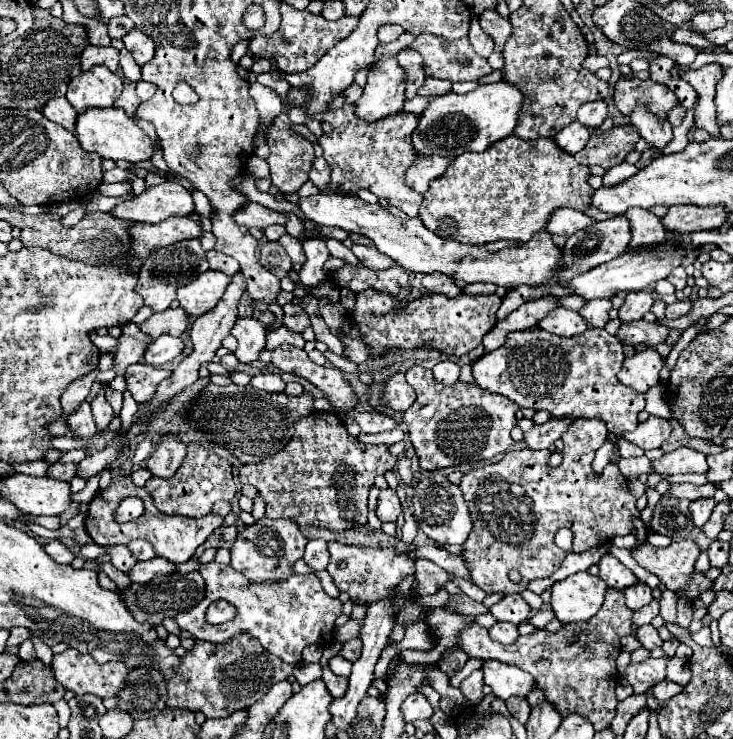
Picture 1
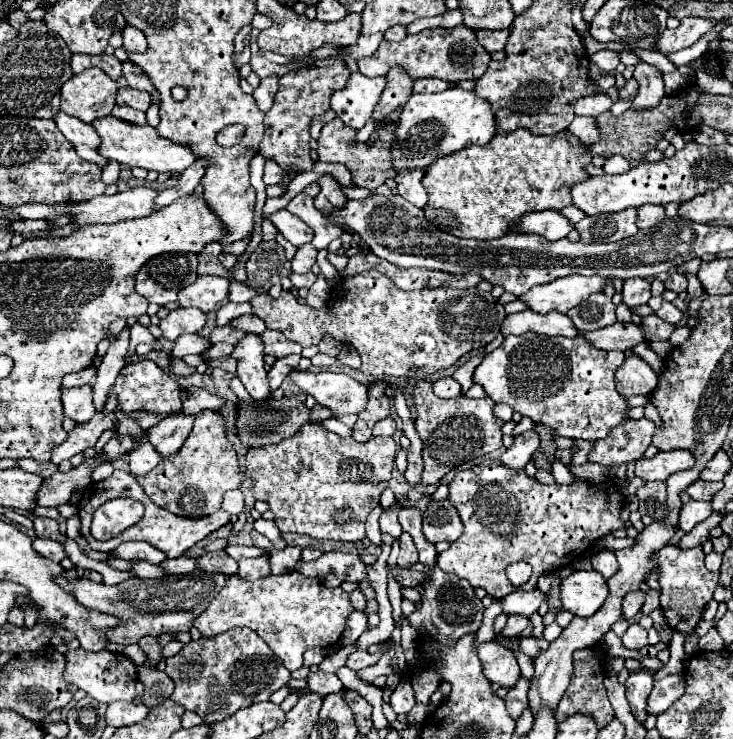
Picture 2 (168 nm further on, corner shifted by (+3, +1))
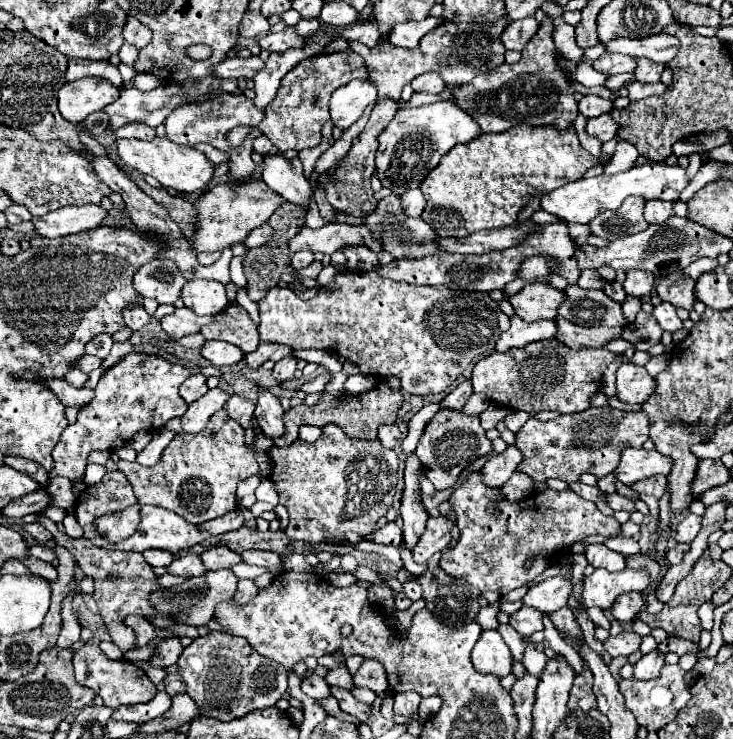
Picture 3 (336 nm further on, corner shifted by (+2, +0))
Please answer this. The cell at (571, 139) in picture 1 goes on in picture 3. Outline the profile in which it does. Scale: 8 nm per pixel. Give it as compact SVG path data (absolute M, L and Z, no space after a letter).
M601 115L601 117L595 117L595 119L587 119L587 127L585 131L591 135L591 137L597 137L601 143L609 141L615 137L617 133L617 123L611 119L611 115Z

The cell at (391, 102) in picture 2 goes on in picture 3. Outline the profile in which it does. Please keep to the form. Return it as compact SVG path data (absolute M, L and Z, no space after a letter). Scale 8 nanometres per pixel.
M389 97L377 101L377 105L373 107L371 117L369 117L363 133L353 141L347 157L335 165L335 169L337 169L335 171L335 179L337 181L335 183L329 181L327 175L321 177L321 185L327 191L327 201L333 205L333 209L349 213L349 215L355 215L355 217L365 217L365 213L373 211L373 205L377 205L377 201L373 197L373 189L371 189L371 175L375 171L375 153L377 153L377 147L379 147L377 137L389 125L389 121L395 117L397 105L399 103L389 99Z

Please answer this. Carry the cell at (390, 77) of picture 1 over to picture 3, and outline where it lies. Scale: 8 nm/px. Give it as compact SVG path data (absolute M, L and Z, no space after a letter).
M353 79L347 85L333 91L333 97L329 101L331 121L339 129L351 127L367 105L373 105L377 101L377 89L369 79Z

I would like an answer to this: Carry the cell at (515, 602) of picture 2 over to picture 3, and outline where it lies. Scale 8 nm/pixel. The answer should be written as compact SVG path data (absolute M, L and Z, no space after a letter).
M551 577L551 579L531 587L527 591L527 595L523 597L523 605L539 609L541 613L553 613L567 605L571 589L573 589L571 581L561 579L561 577Z

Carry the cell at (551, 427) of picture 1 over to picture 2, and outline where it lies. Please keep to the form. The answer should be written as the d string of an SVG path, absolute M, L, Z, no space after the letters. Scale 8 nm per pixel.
M528 430L522 436L514 438L514 444L500 454L500 462L508 468L522 470L532 460L532 452L538 448L538 444L540 444L538 434L534 430Z

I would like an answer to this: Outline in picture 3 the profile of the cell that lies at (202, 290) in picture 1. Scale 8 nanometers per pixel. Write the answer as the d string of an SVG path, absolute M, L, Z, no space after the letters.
M187 281L181 299L197 315L217 315L227 307L225 285L219 281Z

